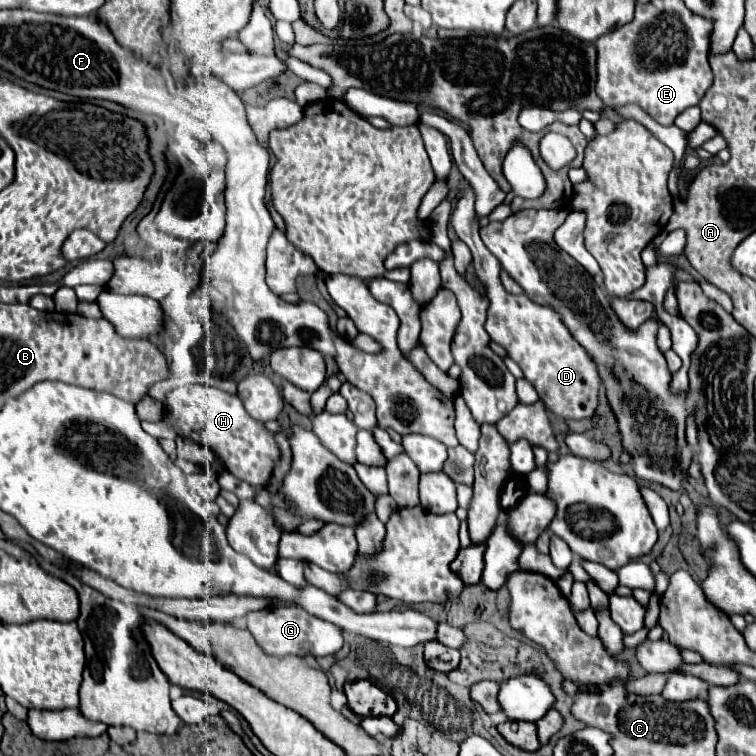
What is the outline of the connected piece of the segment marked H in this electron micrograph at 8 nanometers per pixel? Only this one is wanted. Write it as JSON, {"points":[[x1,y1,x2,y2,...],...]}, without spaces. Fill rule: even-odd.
{"points":[[186,385,168,393,164,407,172,415,178,433,194,441,202,441,204,445,214,449,214,453,220,457,220,461,232,475,250,483,252,487,264,487,268,483,274,459,278,459,280,451,274,443,274,435,266,431,262,423,246,415,246,409,242,407,242,401,236,395,206,385],[196,405,200,413,198,423,196,423]]}

